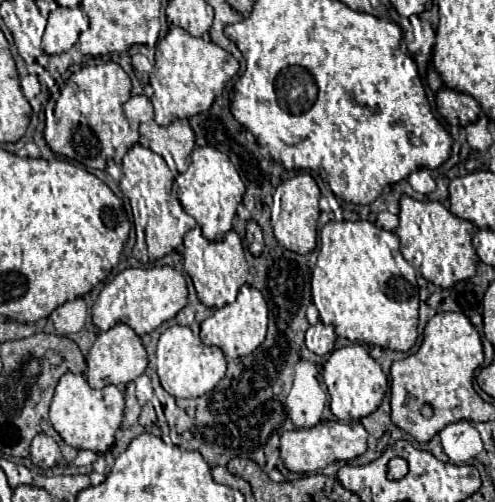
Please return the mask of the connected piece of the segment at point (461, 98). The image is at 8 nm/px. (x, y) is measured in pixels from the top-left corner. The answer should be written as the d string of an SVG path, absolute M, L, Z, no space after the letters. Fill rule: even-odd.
M441 86L437 92L437 112L454 126L465 126L479 118L479 104L463 92Z

